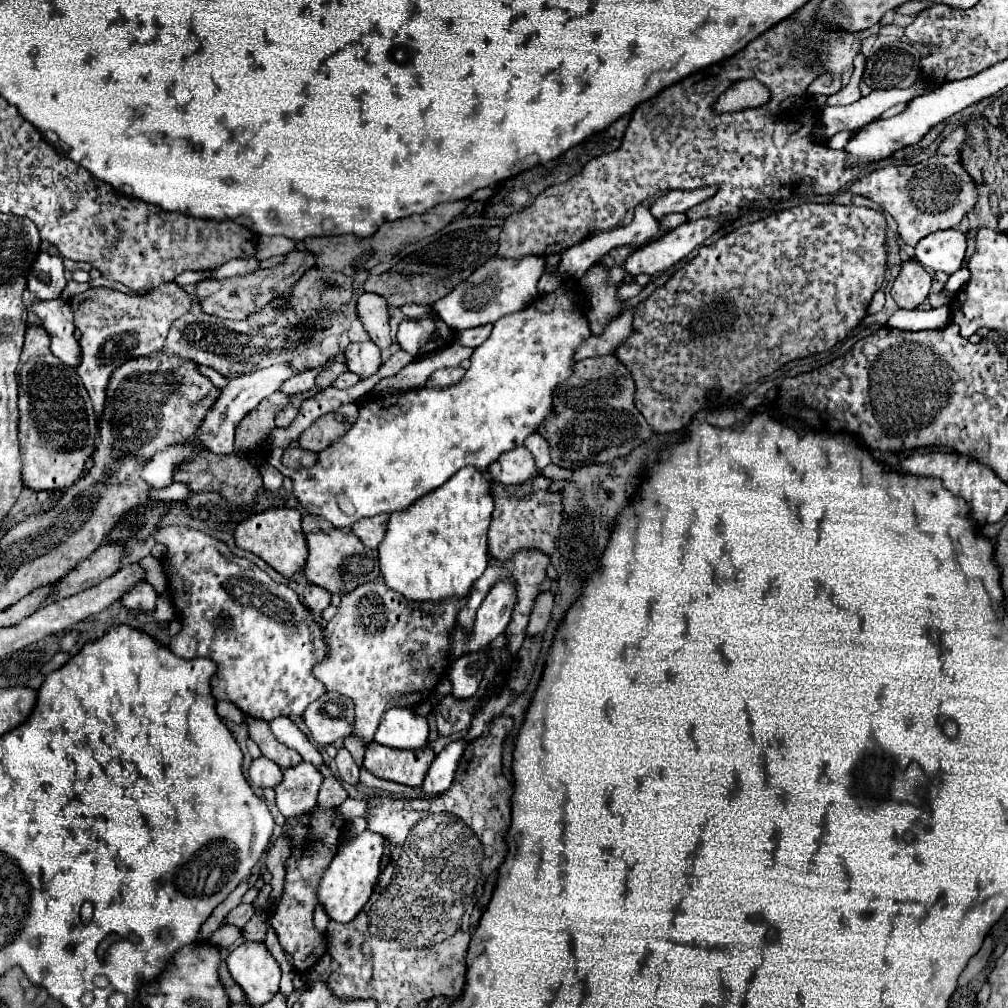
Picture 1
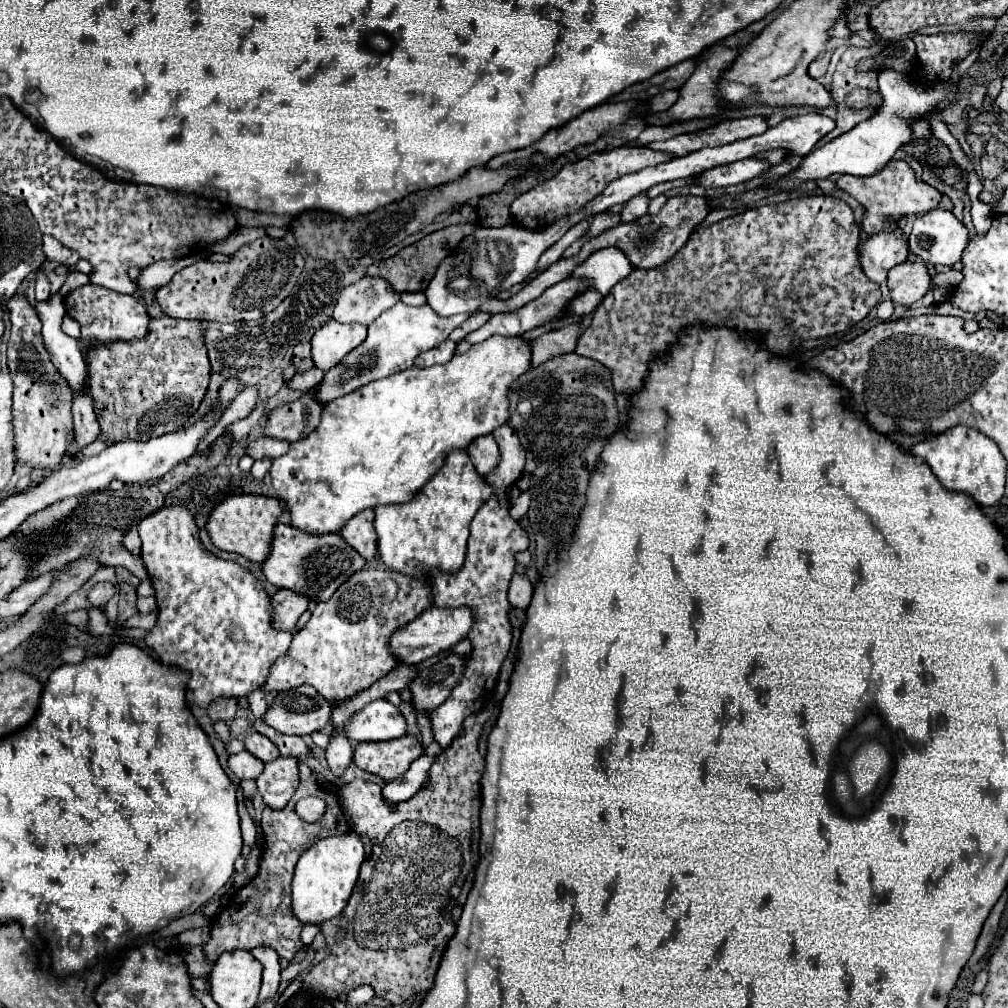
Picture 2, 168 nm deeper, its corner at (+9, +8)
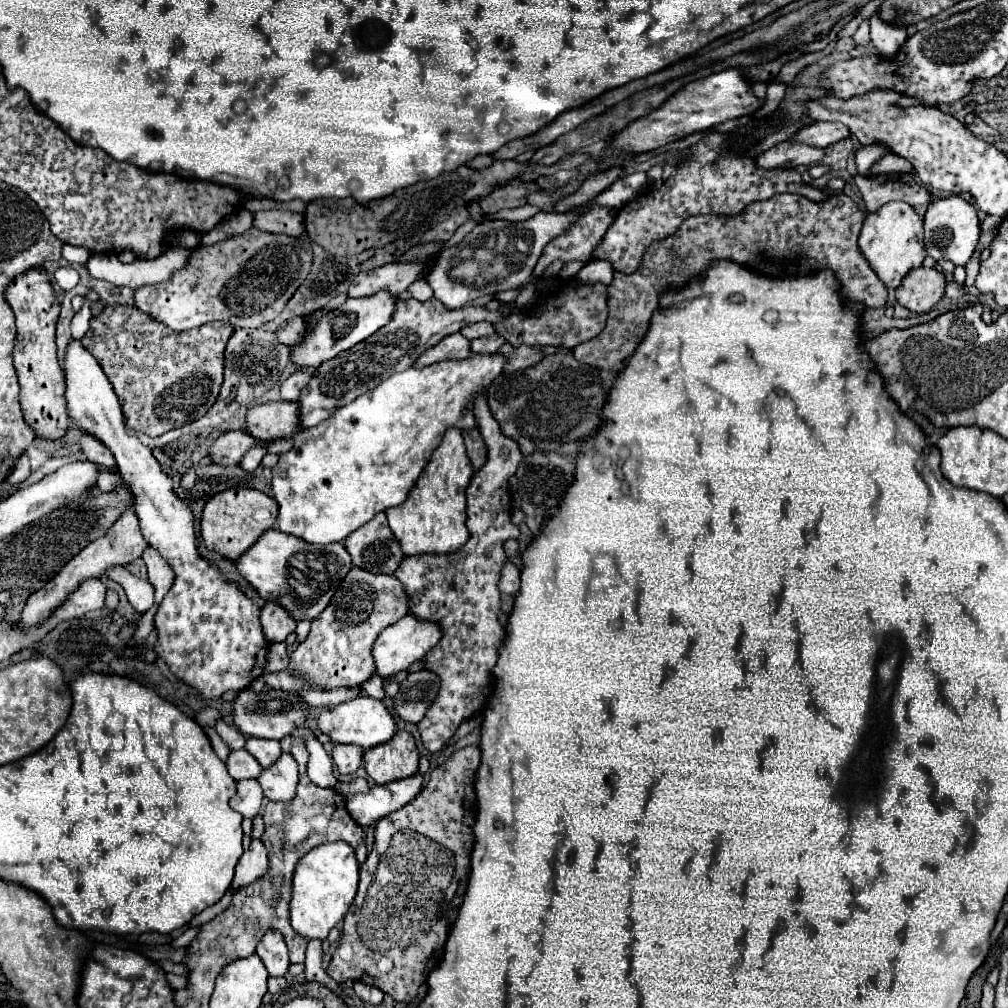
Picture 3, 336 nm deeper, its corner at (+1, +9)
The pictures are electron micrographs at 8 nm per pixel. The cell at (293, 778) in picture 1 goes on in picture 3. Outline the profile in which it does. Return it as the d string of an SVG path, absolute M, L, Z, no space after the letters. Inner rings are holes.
M282 752L282 756L256 778L264 790L264 796L274 802L288 802L296 792L298 784L298 766L296 760Z

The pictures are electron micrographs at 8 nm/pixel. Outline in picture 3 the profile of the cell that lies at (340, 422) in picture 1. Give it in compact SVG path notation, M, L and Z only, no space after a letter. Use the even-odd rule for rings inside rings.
M266 402L246 412L246 432L256 440L276 440L298 432L298 402Z

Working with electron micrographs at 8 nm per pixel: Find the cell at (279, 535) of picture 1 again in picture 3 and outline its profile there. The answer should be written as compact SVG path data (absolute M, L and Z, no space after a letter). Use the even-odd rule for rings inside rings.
M230 488L214 494L206 502L200 518L200 536L208 550L214 550L224 558L236 560L236 556L246 552L254 544L254 540L258 540L268 528L274 526L276 516L278 516L278 504L270 496L258 490Z

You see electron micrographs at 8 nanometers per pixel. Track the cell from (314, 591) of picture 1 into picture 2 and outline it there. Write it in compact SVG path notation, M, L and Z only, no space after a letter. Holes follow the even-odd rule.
M280 589L272 597L274 605L274 627L276 629L294 629L296 621L308 607L308 597L302 597L298 593L290 593L290 589Z

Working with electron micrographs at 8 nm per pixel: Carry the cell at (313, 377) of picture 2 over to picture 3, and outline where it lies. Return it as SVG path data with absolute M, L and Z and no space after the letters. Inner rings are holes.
M296 370L288 380L284 380L282 388L280 388L280 394L282 394L282 400L286 402L296 402L298 396L300 396L300 390L310 382L310 374L308 372L302 372L302 370Z

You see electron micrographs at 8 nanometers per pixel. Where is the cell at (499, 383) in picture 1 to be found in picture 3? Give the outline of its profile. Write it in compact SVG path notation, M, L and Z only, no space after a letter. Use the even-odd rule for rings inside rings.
M474 354L466 360L446 360L426 368L408 368L406 372L398 372L384 380L372 392L342 406L318 426L296 432L292 450L282 454L272 468L272 498L278 504L276 528L284 534L308 540L310 544L344 542L344 538L372 520L378 512L402 504L414 488L414 480L418 480L430 460L430 454L438 448L446 428L456 426L468 430L476 426L472 408L468 406L478 392L486 392L486 386L502 372L504 364L504 356Z

